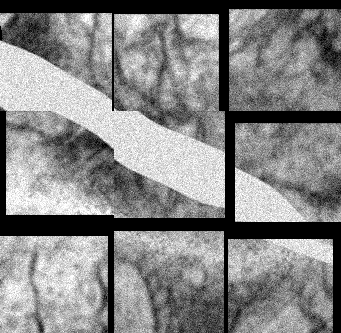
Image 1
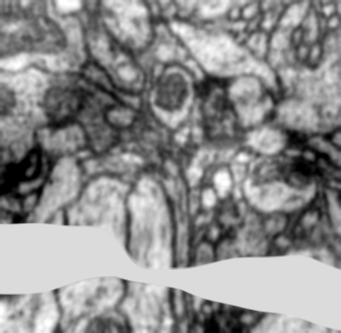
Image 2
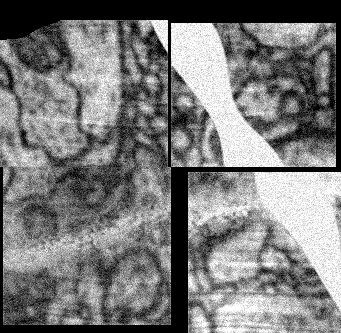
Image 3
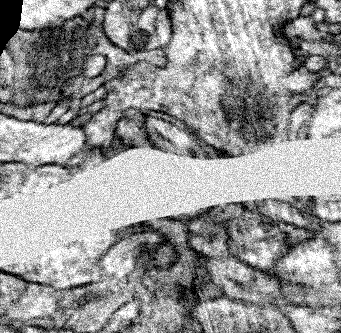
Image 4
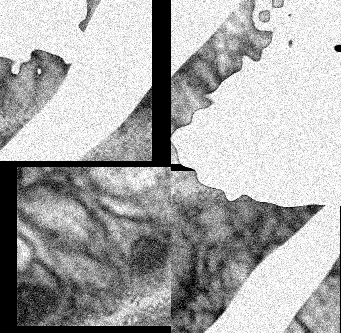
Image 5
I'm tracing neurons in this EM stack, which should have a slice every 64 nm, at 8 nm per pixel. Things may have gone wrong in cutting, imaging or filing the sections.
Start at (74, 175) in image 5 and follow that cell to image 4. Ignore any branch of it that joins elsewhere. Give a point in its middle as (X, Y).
(223, 81)

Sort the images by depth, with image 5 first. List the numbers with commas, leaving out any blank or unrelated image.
5, 2, 3, 1, 4

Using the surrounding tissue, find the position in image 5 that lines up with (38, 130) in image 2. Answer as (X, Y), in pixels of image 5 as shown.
(184, 229)

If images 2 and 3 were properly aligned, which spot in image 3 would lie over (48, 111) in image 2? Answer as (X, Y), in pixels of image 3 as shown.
(21, 213)

